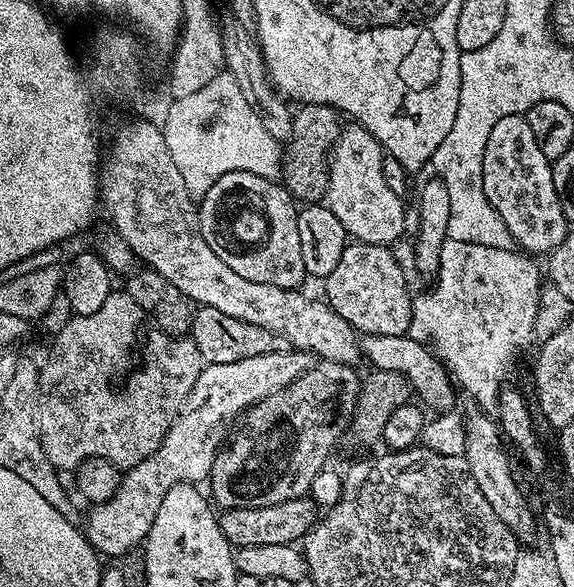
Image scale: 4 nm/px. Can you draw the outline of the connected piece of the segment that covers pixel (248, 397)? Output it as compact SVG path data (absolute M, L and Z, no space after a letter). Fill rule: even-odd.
M289 350L286 352L270 352L269 354L257 354L257 358L241 358L241 362L229 362L228 364L207 364L201 370L193 390L187 396L179 417L171 423L167 437L161 442L161 446L152 456L145 458L137 466L126 469L118 490L111 499L104 504L94 505L87 516L87 528L85 535L88 542L96 552L107 558L128 555L132 550L144 543L157 518L157 510L161 510L161 502L165 502L165 494L176 488L178 484L191 484L195 480L206 481L211 474L211 467L215 461L215 453L219 451L225 440L222 428L226 420L234 421L236 417L247 411L252 404L261 398L281 390L292 384L301 374L308 372L315 363L315 358L310 352Z

